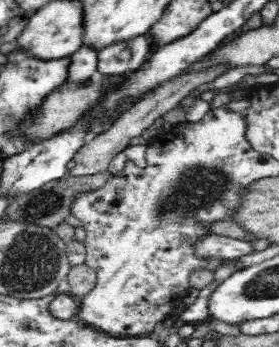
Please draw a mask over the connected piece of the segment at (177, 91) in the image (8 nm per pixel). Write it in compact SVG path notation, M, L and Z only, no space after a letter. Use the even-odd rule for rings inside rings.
M217 65L217 67L213 67L213 69L209 69L209 71L203 71L203 73L184 73L183 75L179 75L179 77L175 77L173 81L165 83L165 85L157 86L147 99L139 101L135 107L131 107L127 113L123 113L121 119L117 119L117 123L113 123L107 131L90 137L86 143L76 151L76 155L73 156L72 159L75 161L74 173L86 176L101 173L109 169L109 165L111 165L111 161L113 161L115 155L125 150L125 148L129 146L129 141L131 141L133 137L139 137L141 132L147 129L147 127L157 119L157 116L174 109L189 92L195 91L195 89L197 89L199 85L203 85L203 83L209 83L209 81L213 82L215 77L221 77L221 75L225 74L225 71L227 71L226 67Z

